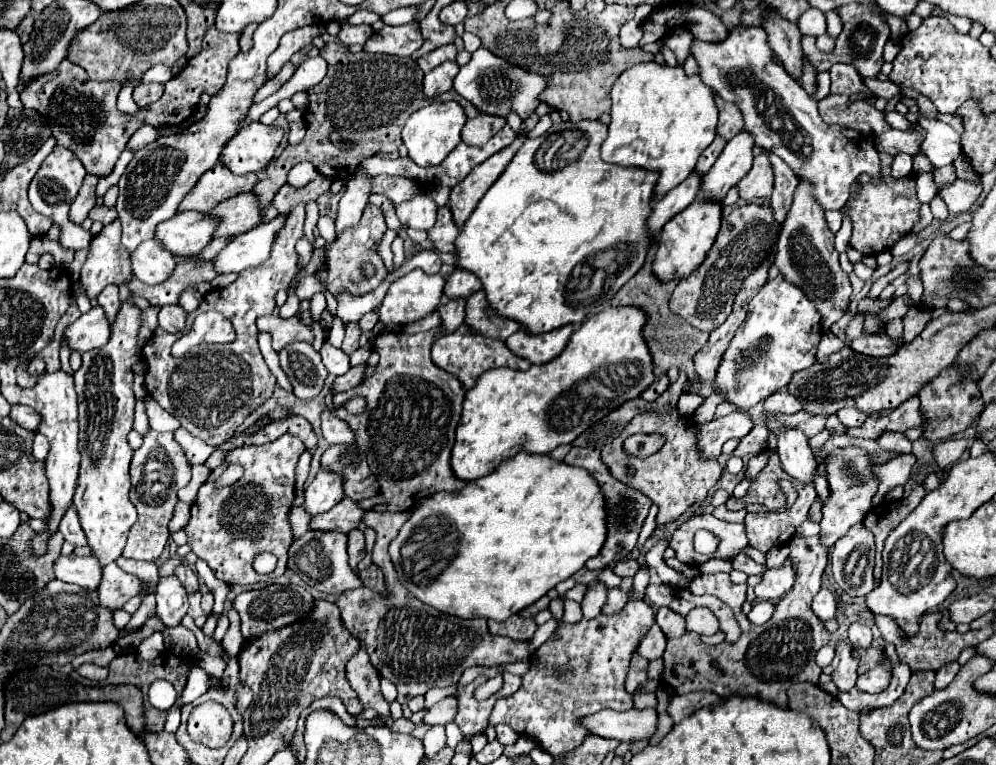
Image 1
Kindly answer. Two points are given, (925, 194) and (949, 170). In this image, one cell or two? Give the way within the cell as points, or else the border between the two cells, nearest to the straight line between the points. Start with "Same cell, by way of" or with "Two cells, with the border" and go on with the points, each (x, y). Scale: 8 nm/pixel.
Two cells, with the border (933, 173), (933, 179), (935, 181), (935, 185), (937, 186), (937, 190)

